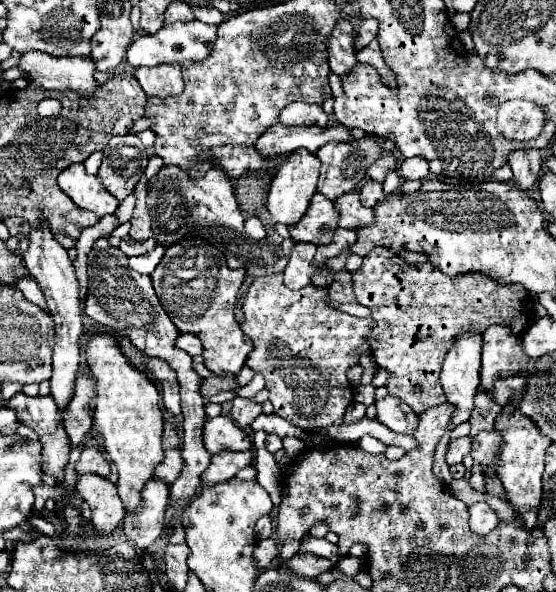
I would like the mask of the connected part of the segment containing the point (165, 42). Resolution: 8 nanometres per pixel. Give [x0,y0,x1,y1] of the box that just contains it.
[127,21,217,69]

